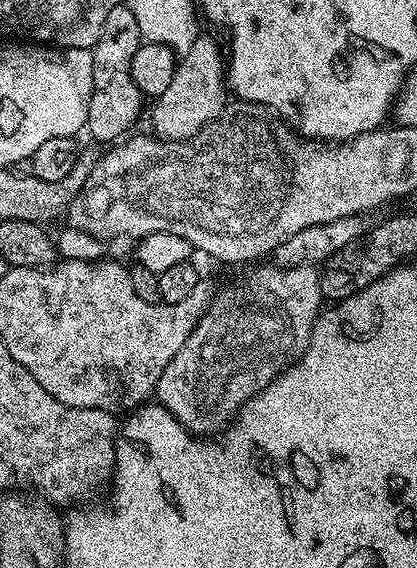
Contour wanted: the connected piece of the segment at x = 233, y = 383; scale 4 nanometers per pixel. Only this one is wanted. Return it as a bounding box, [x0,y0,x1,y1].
[156,265,323,436]

